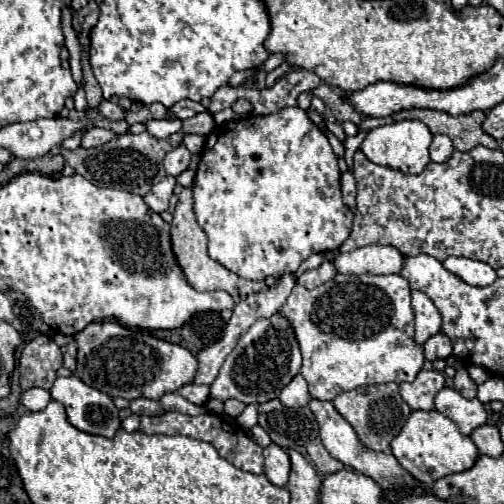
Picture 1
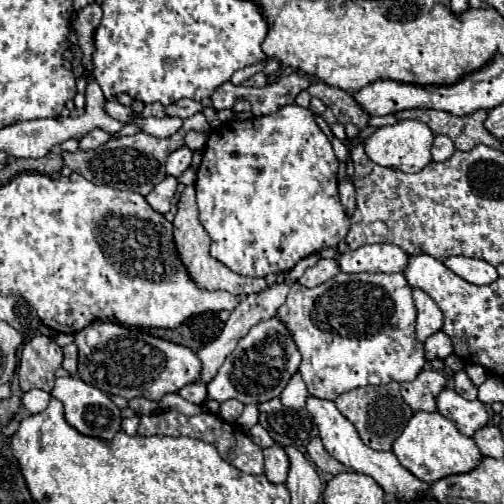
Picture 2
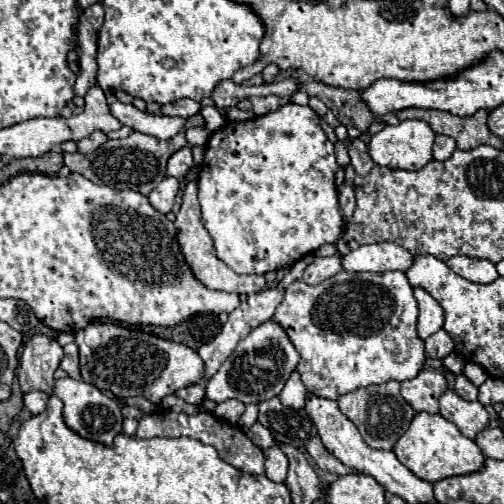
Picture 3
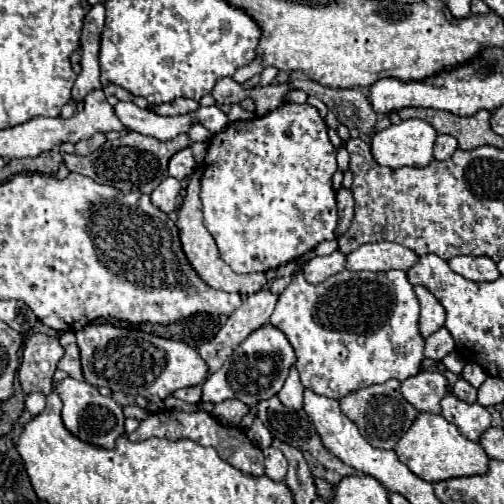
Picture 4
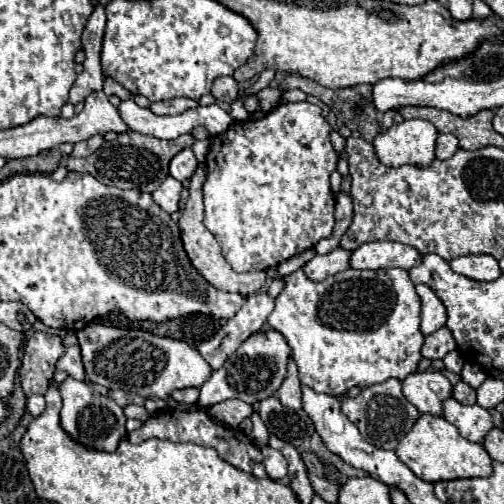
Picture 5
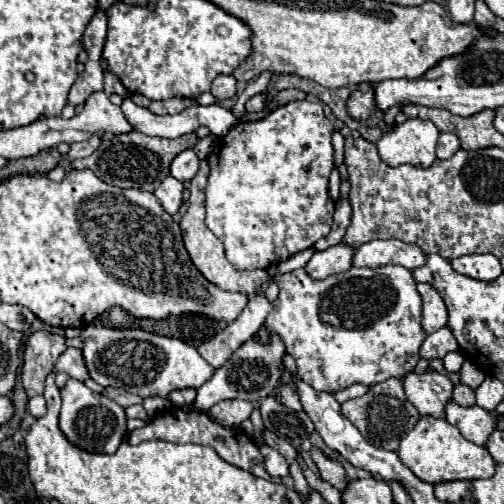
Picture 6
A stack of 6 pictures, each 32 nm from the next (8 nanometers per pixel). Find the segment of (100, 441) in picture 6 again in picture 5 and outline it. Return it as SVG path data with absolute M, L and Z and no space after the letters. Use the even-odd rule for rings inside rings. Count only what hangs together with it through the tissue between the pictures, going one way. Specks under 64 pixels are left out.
M66 378L66 382L60 384L58 388L62 396L60 426L64 428L64 432L86 448L114 452L118 448L118 442L126 436L126 416L122 408L112 398L94 392L86 382L74 378Z

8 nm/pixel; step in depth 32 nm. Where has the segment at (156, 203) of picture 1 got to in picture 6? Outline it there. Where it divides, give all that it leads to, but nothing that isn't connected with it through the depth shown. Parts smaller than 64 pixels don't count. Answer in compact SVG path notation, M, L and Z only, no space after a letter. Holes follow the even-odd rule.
M168 176L154 194L168 214L176 214L182 204L182 192L184 192L184 184L180 180Z

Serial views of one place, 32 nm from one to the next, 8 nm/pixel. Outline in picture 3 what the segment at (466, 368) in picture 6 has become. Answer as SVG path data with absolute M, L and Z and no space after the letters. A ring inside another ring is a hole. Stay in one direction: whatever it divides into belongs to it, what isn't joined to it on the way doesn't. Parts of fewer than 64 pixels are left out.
M472 362L466 364L466 368L464 368L462 374L464 374L468 380L472 380L472 384L476 384L476 386L480 386L480 384L488 378L486 370L484 370L480 364L472 364Z

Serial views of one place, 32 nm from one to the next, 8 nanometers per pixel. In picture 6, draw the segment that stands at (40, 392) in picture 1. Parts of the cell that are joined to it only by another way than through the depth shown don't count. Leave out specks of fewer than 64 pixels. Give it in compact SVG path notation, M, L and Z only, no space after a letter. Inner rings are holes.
M42 396L30 398L30 400L28 400L28 410L30 410L30 414L32 414L34 418L44 416L44 412L46 412L46 400L44 400Z

